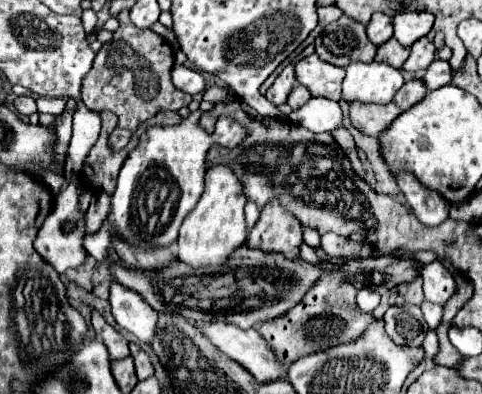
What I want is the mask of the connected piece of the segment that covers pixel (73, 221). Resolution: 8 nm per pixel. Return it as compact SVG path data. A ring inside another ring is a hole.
M76 179L68 183L54 199L52 213L44 221L42 229L38 231L38 237L34 241L36 251L56 267L58 273L64 273L70 267L78 267L84 263L86 253L84 253L84 237L86 237L86 213L80 209L80 195L82 195L84 185Z

